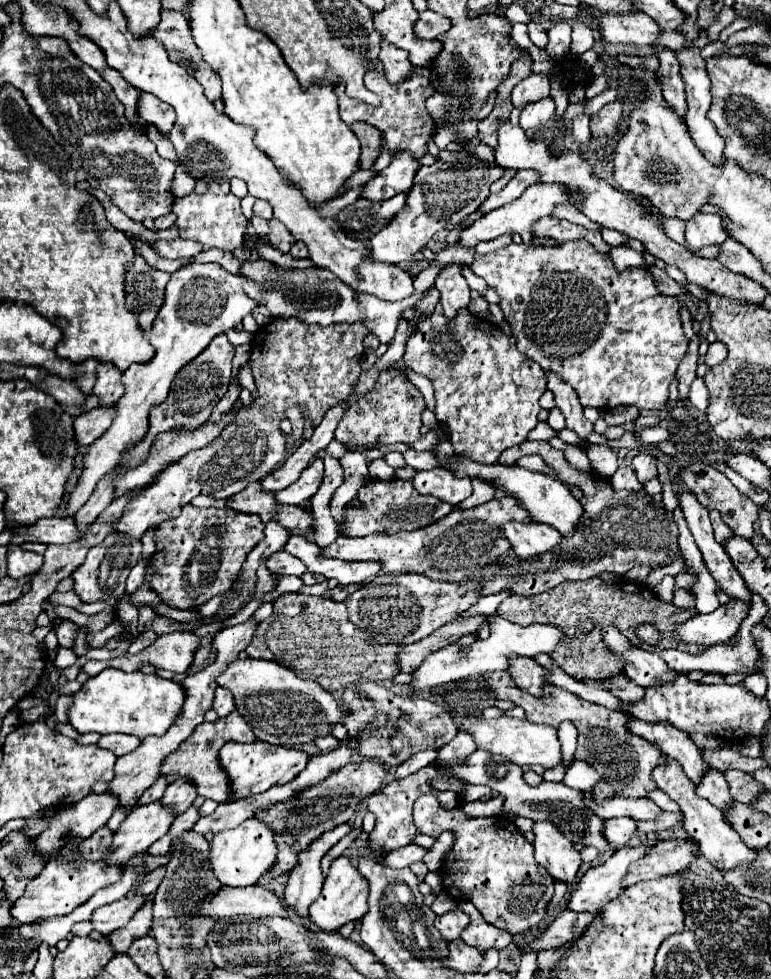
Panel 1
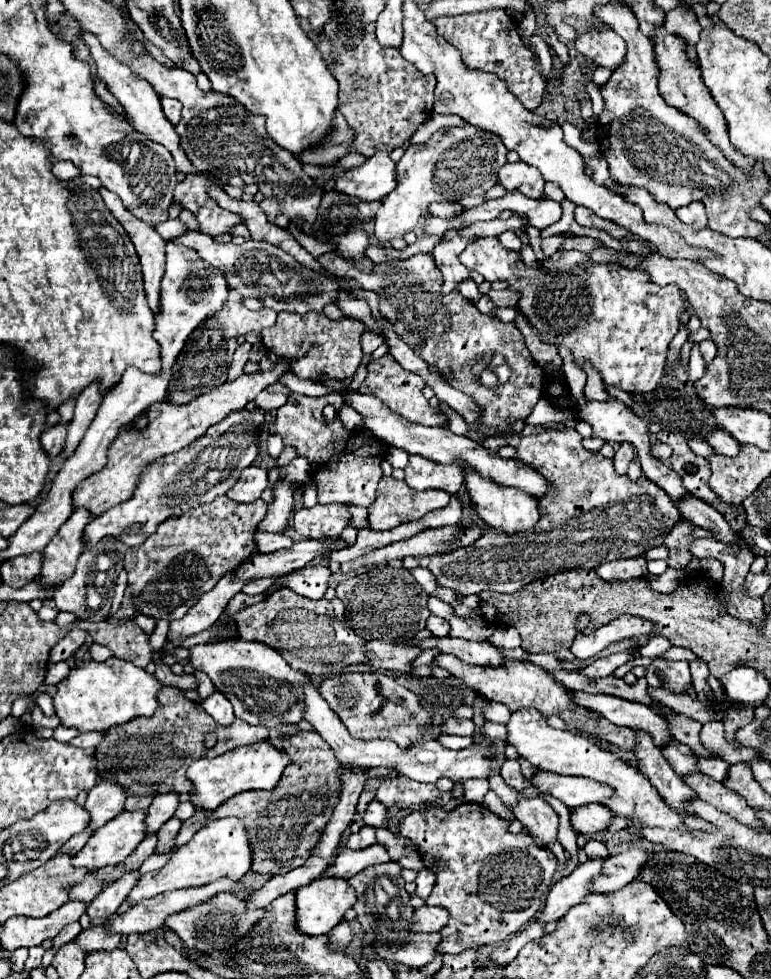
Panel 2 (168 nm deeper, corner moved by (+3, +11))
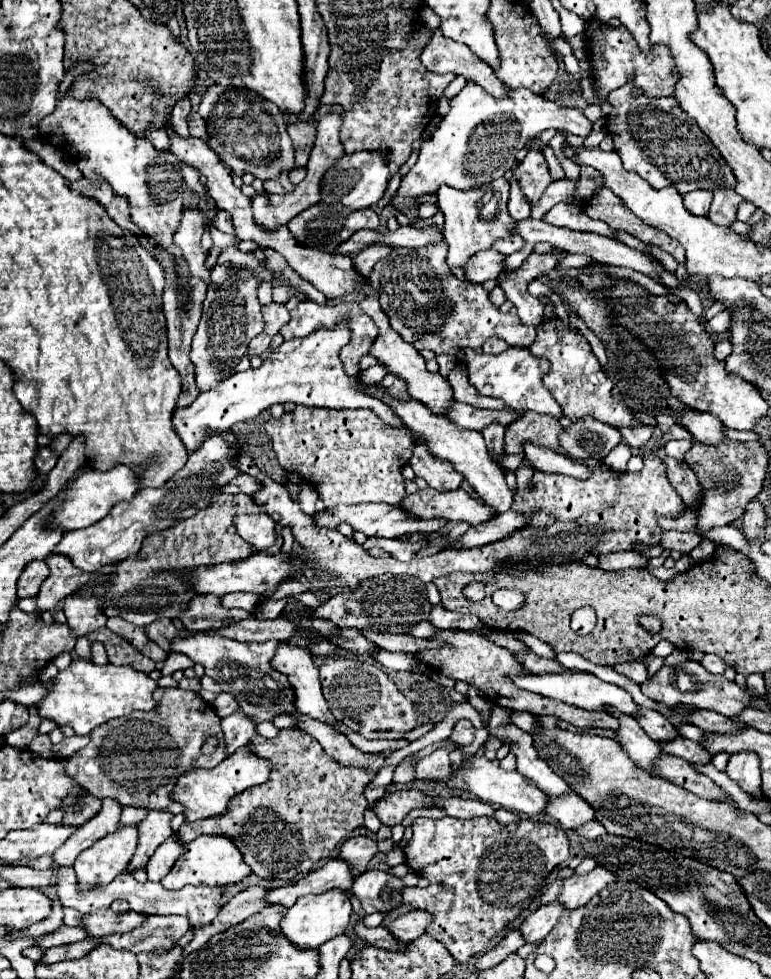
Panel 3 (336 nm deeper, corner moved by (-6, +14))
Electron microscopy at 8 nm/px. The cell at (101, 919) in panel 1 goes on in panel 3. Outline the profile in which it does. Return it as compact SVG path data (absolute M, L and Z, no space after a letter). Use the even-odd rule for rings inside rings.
M200 835L194 841L184 845L184 853L178 857L178 861L174 863L170 873L160 883L166 889L182 889L184 885L200 885L200 883L222 887L222 885L238 883L244 877L248 877L250 873L252 873L250 867L242 861L240 851L236 849L236 845L228 837Z

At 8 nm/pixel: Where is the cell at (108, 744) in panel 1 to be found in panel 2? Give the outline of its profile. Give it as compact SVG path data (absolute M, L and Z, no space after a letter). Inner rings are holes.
M85 732L85 734L79 734L77 738L71 740L73 746L79 746L79 748L97 748L97 744L103 740L103 732Z

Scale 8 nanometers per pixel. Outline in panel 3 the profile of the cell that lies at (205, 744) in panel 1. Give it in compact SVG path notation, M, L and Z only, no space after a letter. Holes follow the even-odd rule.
M158 687L154 691L156 707L152 711L138 711L130 713L126 717L108 721L106 725L100 725L90 733L90 743L84 749L78 749L78 753L70 755L66 759L66 773L78 781L88 793L92 793L98 799L114 799L122 807L142 807L148 811L162 811L166 809L170 801L170 789L174 789L176 779L190 771L190 769L210 769L216 767L226 757L226 745L218 743L218 749L210 755L204 755L200 749L206 743L208 737L222 737L220 729L220 717L216 715L214 707L200 701L198 693L194 691L182 691L176 687Z

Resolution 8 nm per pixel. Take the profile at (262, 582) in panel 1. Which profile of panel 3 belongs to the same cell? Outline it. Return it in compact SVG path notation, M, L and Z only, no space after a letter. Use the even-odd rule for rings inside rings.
M232 593L222 597L222 607L224 609L246 609L252 611L252 607L256 607L260 595L250 595L250 593Z

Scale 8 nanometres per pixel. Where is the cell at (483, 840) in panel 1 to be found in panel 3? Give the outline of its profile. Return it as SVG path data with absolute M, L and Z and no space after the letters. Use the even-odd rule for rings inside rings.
M442 817L442 819L414 819L412 839L404 847L406 865L428 879L428 887L405 887L401 892L402 905L432 913L432 923L426 933L440 941L458 963L468 963L494 947L504 935L506 927L512 927L524 909L528 909L544 889L550 873L570 859L568 837L562 829L540 819L520 817L516 823L498 823L493 817L476 817L468 821Z

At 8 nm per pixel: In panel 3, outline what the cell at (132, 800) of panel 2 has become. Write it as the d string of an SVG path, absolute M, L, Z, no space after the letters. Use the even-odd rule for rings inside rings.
M124 807L124 811L122 811L122 819L120 819L120 827L126 827L126 825L138 825L146 815L148 815L146 809Z

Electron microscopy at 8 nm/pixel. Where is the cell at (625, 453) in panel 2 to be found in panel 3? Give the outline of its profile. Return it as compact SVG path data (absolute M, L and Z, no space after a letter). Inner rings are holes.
M630 425L626 429L620 429L624 441L632 447L632 449L640 449L646 445L646 441L652 437L654 427L652 425Z

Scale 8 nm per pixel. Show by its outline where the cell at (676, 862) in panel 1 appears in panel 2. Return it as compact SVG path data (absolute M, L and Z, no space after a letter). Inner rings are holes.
M627 848L621 854L609 856L603 864L601 876L593 880L591 892L613 892L637 880L637 872L645 868L645 860L649 860L649 856L653 856L653 852L643 848Z

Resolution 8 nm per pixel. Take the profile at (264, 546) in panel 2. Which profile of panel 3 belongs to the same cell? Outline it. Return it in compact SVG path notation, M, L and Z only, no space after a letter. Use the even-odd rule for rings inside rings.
M238 513L238 517L234 517L234 525L238 529L238 535L260 551L274 545L276 541L274 521L266 517L266 513Z

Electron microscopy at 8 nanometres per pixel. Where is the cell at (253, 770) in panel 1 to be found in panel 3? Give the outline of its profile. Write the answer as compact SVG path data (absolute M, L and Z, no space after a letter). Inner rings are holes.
M242 747L232 757L224 759L218 767L192 769L192 771L180 775L178 781L176 781L174 793L172 793L172 801L184 805L182 813L186 817L186 821L190 821L190 823L200 821L200 819L208 819L208 817L224 813L228 801L236 793L268 781L268 775L270 775L270 763L266 759L260 759L254 753L250 753L248 747Z

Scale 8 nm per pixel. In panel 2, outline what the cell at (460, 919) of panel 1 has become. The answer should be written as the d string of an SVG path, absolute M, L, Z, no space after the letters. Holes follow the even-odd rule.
M421 906L415 910L409 928L413 932L441 932L447 920L449 920L449 912L445 912L445 908Z

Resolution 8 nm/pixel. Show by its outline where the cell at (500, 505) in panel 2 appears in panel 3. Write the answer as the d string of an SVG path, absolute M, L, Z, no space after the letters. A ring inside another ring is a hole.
M358 383L358 389L362 389L362 393L378 397L382 403L390 405L394 409L394 415L402 421L402 425L410 431L410 435L414 437L414 441L422 443L428 447L428 451L440 459L446 459L454 465L454 469L464 475L464 479L468 477L470 487L478 493L478 497L492 509L496 509L498 513L504 513L512 507L514 503L514 493L508 489L506 479L504 479L504 469L488 455L486 443L482 439L480 431L470 431L470 429L458 429L454 423L450 423L446 417L438 417L434 413L430 413L430 409L426 409L426 405L422 405L420 401L408 399L408 401L400 401L396 397L390 397L386 393L386 389L380 383Z

